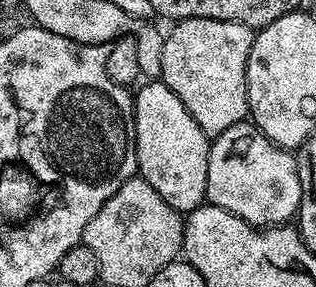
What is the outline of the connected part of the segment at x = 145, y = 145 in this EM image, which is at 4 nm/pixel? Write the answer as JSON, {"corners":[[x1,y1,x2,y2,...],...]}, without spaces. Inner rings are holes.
{"corners":[[144,83,136,88,138,91,135,91,133,109,140,178,148,181,151,189,155,189,155,193,159,193,159,197,163,197,171,209,182,213,194,211,206,202,210,136,205,135,199,125,195,125,195,117,187,113,183,101,171,93,166,83]]}

